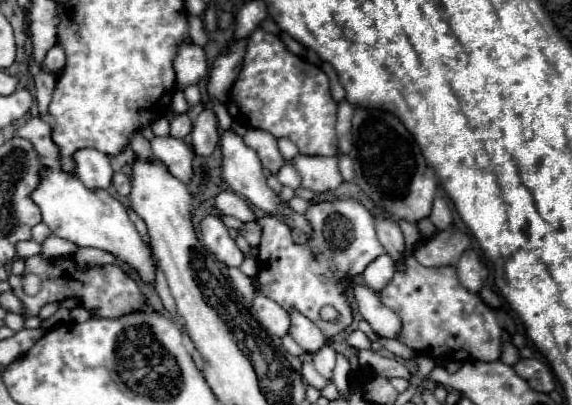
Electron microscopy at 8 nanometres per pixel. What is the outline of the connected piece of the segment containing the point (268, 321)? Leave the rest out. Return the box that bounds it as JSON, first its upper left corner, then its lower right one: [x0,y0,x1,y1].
[253,276,289,336]

